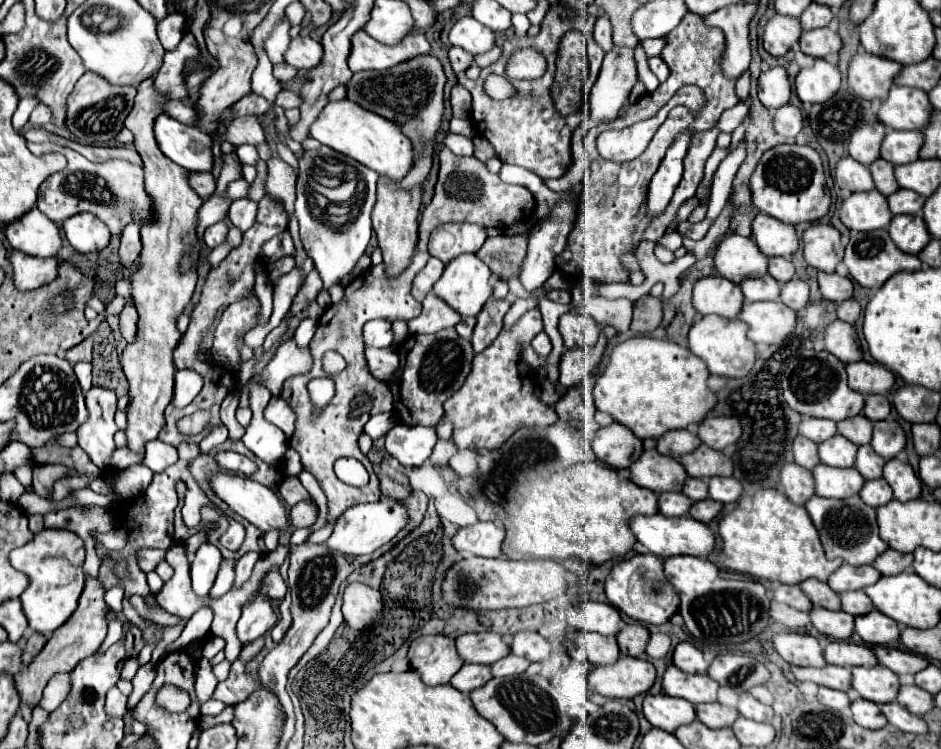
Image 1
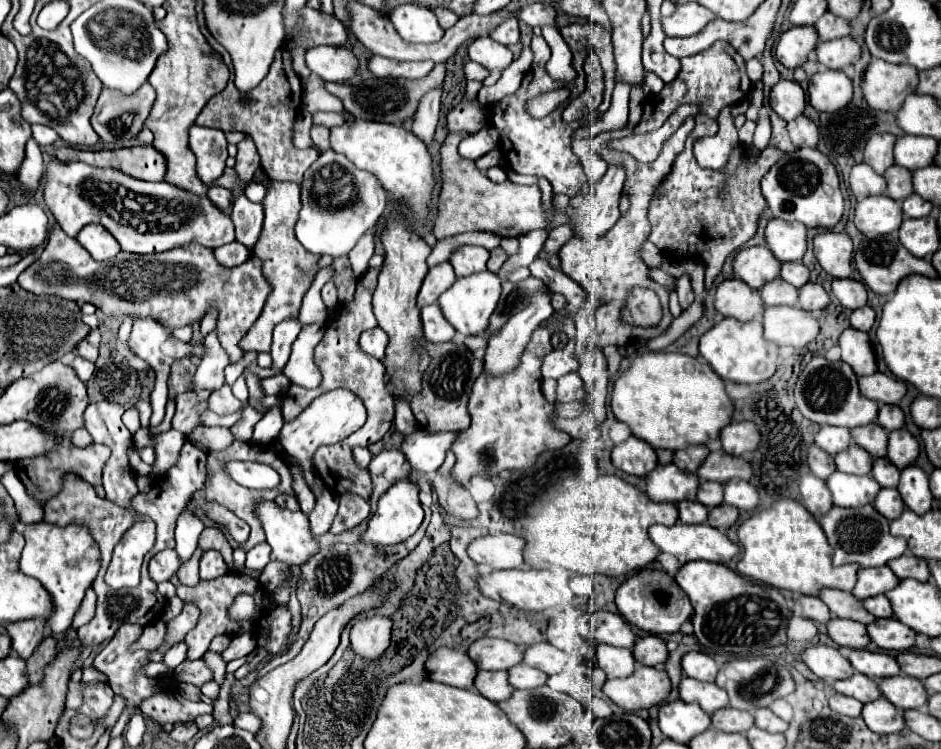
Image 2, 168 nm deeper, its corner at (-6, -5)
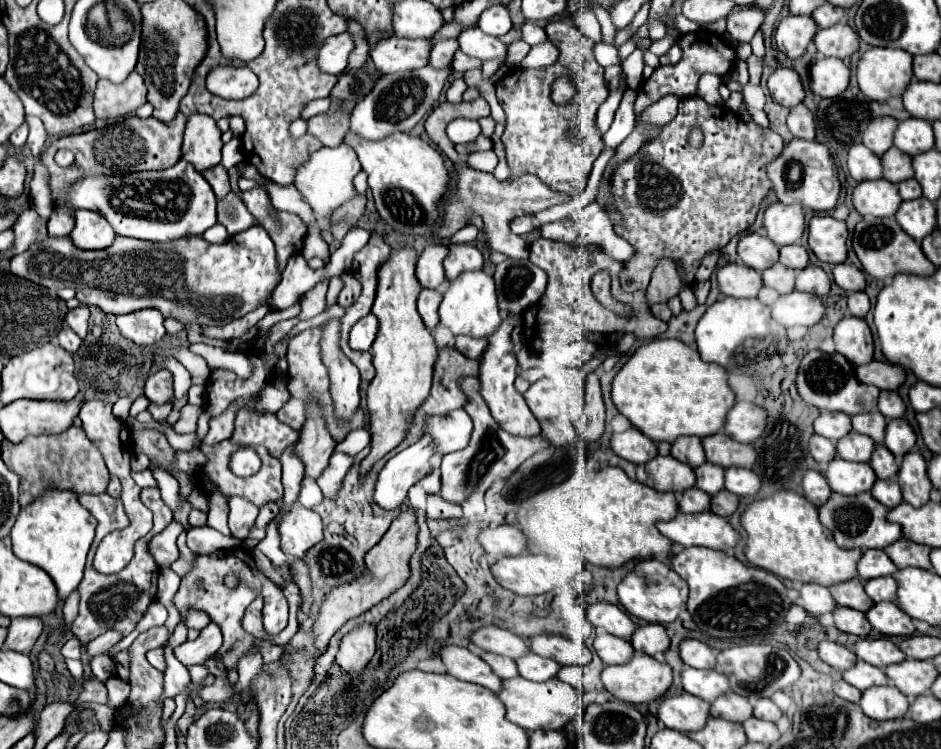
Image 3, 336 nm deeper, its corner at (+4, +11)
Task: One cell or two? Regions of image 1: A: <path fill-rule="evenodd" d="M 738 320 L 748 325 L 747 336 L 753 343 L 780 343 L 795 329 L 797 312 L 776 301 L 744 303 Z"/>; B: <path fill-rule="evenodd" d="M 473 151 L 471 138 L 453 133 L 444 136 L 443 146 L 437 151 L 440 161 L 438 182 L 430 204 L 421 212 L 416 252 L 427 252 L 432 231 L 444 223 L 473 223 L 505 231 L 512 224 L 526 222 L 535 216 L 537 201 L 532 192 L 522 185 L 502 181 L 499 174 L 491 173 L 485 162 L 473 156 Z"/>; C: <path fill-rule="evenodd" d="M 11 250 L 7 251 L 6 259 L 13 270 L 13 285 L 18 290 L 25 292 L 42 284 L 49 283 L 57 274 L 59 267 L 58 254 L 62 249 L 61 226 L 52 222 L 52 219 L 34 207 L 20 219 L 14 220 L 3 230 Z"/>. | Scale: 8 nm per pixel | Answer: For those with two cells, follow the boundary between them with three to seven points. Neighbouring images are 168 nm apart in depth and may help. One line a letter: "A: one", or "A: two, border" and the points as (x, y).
A: one
B: two, border (443, 146), (446, 146), (456, 154), (472, 156)
C: two, border (11, 250), (14, 249), (41, 258), (55, 257), (57, 259)

